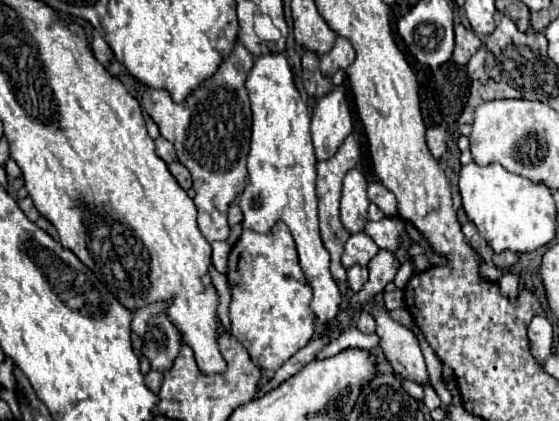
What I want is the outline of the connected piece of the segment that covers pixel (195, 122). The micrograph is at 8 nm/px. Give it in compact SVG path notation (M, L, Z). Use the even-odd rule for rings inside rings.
M236 40L234 52L224 58L218 70L206 78L184 102L176 104L168 90L146 88L142 106L158 124L160 134L174 144L178 162L182 162L194 180L194 204L198 208L198 228L202 236L212 240L228 238L226 212L230 202L244 190L248 180L246 156L250 150L250 96L246 92L246 76L254 66L252 54Z

